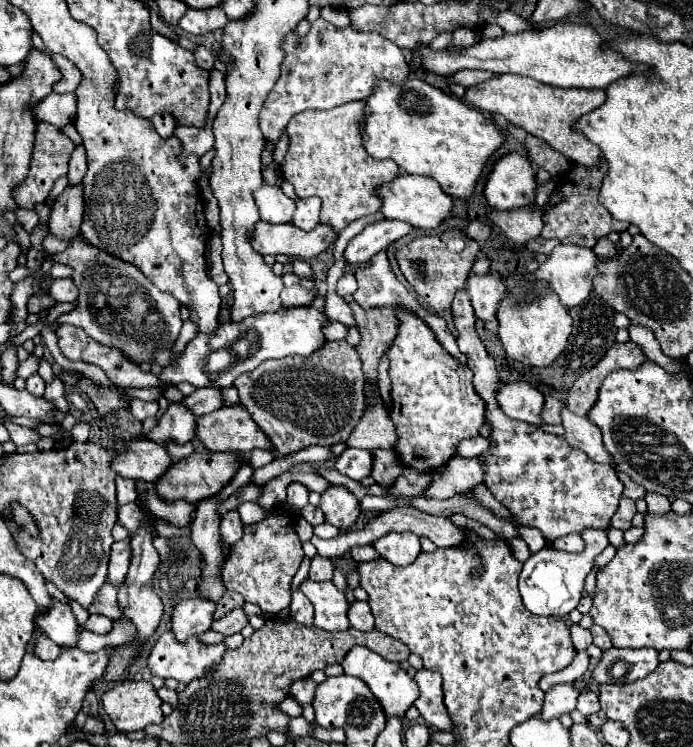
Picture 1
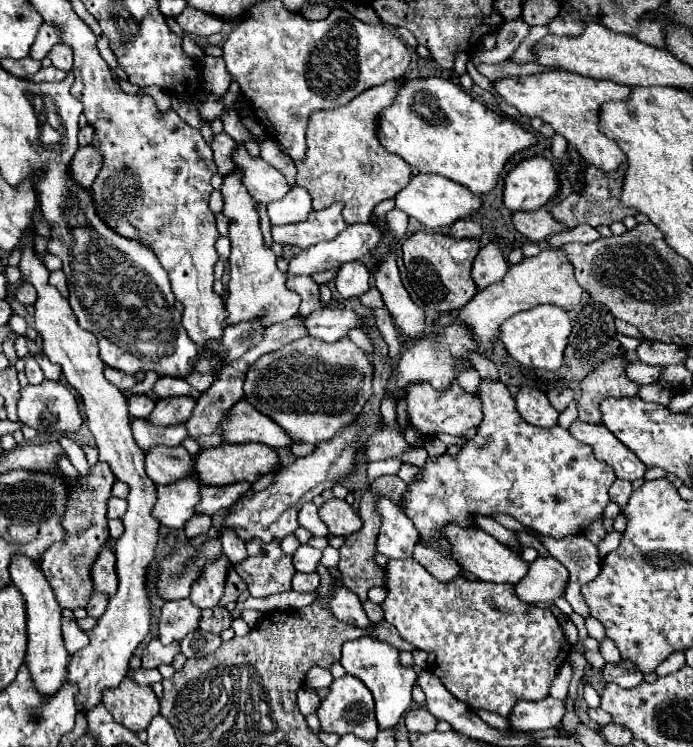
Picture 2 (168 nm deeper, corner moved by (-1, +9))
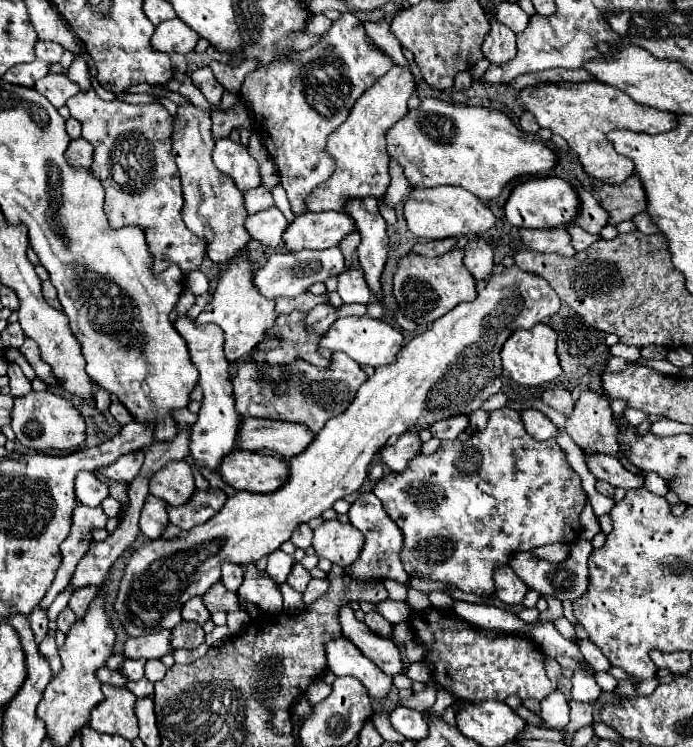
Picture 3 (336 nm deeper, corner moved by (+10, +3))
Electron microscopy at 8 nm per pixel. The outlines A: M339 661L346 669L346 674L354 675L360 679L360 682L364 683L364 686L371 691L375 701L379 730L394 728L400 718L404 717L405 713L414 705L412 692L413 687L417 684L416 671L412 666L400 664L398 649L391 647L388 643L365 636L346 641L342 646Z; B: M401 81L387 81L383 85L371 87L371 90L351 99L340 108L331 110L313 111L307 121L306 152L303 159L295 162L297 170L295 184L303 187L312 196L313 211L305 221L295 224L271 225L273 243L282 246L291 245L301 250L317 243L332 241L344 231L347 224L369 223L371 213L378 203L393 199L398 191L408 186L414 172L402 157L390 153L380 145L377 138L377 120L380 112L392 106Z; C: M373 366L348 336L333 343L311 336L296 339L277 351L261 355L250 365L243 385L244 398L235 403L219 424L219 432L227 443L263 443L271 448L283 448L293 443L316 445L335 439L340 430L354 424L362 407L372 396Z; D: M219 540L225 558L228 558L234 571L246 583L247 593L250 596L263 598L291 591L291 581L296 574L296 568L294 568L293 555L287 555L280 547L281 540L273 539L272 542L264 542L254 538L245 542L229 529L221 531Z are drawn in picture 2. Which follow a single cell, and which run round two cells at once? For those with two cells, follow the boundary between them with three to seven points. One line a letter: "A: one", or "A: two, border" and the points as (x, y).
A: one
B: two, border (313, 210), (325, 208), (333, 202), (340, 202), (342, 204), (340, 214), (346, 224)
C: two, border (245, 400), (271, 418), (284, 431), (292, 443)
D: two, border (245, 542), (246, 556), (233, 566)

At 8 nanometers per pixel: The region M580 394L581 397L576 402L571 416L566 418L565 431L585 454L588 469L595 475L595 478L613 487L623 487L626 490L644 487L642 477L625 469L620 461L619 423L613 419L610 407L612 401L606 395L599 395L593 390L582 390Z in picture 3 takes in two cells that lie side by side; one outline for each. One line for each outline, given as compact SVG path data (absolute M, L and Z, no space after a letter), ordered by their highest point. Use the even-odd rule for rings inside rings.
M582 390L580 394L581 397L576 402L571 416L566 418L565 431L567 431L585 456L599 453L615 458L620 457L620 443L618 440L619 423L613 419L610 407L612 401L606 395L599 395L593 390Z
M597 453L586 456L586 463L595 478L613 487L623 487L626 490L644 487L642 477L625 469L619 457Z

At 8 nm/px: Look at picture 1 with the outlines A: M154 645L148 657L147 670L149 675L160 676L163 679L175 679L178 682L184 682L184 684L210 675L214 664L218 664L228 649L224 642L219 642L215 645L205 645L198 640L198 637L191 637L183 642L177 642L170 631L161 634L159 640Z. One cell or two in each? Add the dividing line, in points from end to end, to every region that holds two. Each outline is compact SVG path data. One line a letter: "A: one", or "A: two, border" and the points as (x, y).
A: one

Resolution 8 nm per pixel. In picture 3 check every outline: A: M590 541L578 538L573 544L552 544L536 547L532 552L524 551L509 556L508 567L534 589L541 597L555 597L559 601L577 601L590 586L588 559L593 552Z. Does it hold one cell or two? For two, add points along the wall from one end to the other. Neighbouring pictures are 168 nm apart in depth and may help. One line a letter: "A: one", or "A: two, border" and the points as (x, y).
A: two, border (569, 545), (567, 557), (559, 562), (545, 560), (531, 552)

